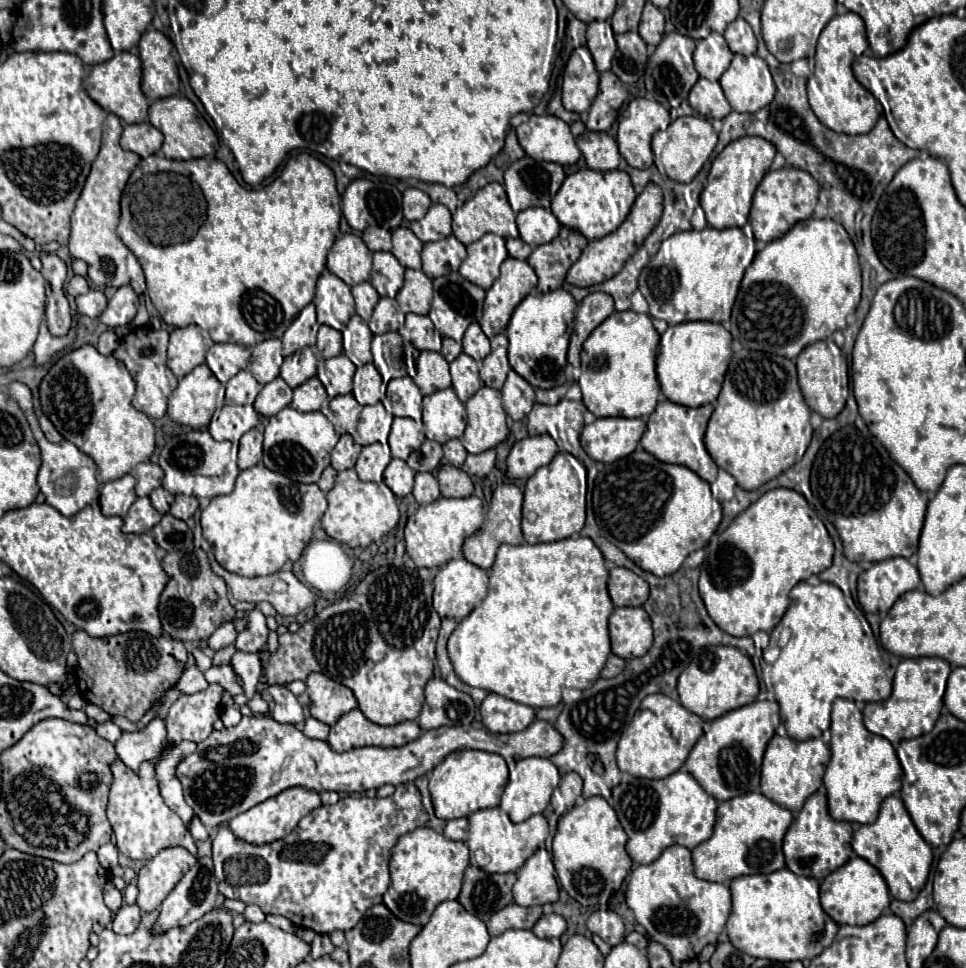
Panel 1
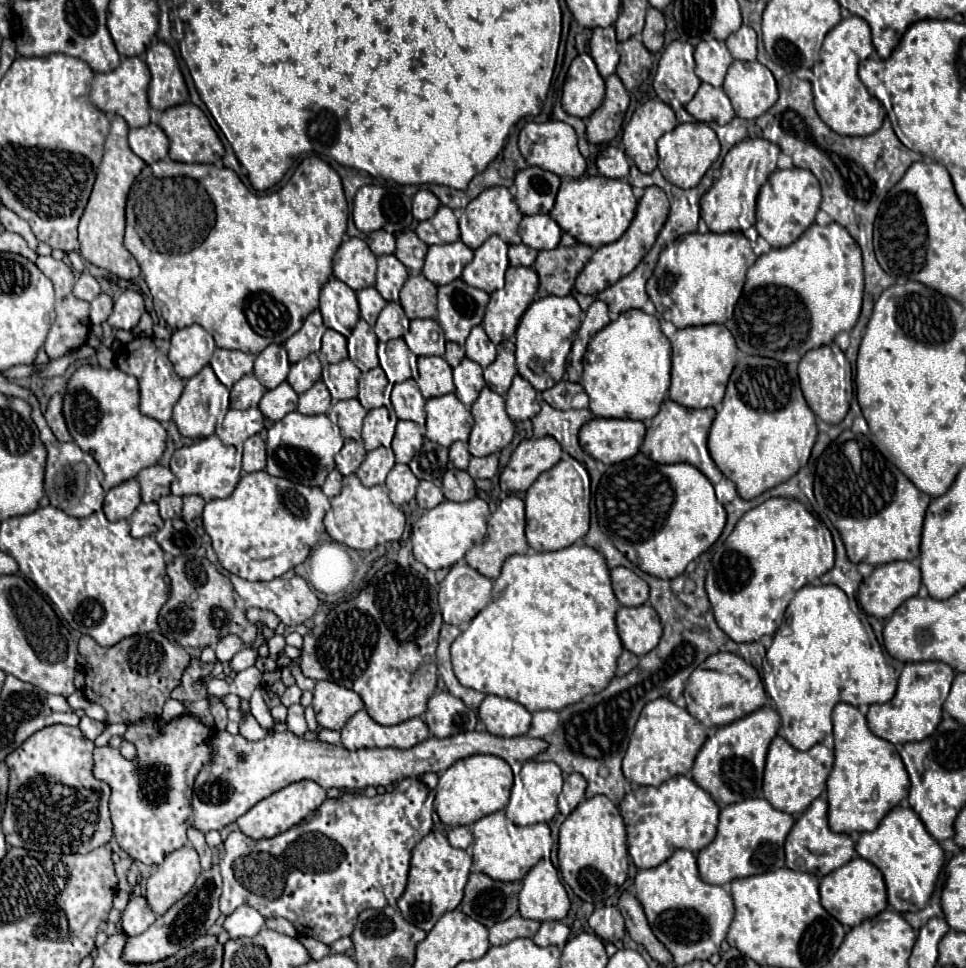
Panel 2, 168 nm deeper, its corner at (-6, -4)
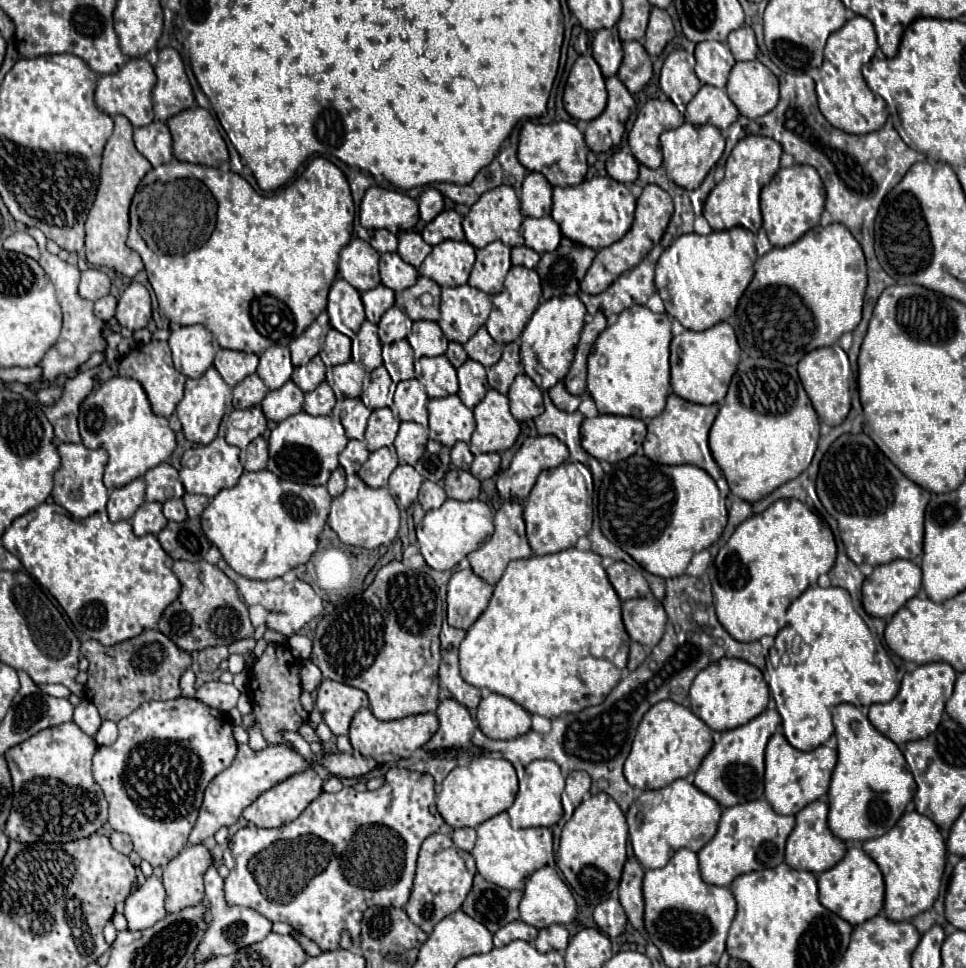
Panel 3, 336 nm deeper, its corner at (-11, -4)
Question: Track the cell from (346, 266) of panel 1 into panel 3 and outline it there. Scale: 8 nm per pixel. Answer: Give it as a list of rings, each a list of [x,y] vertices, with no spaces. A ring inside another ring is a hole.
[[[354,237],[340,251],[338,273],[354,289],[358,289],[360,293],[364,293],[364,291],[380,285],[378,259],[380,259],[380,253],[376,249],[372,249],[368,241],[362,241],[362,239]]]

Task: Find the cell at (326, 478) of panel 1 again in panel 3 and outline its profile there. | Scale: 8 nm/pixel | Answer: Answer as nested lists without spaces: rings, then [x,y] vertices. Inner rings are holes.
[[[338,467],[336,471],[332,471],[326,489],[328,489],[328,493],[330,493],[332,497],[338,497],[338,495],[344,493],[344,487],[346,487],[346,473],[344,473],[342,467]]]

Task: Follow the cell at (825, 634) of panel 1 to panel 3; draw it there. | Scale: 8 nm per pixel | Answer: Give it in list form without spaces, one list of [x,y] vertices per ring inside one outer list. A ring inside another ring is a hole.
[[[808,587],[786,613],[787,625],[775,637],[765,680],[780,713],[783,734],[800,751],[812,751],[834,733],[832,709],[840,703],[874,705],[896,697],[900,681],[882,641],[854,611],[842,587]]]

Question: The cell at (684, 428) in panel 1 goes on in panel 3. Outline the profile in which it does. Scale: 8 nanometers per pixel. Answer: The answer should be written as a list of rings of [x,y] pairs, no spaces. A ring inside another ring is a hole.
[[[670,395],[666,409],[648,421],[648,435],[644,439],[644,453],[648,459],[652,459],[654,463],[662,463],[662,465],[682,465],[682,463],[690,463],[696,465],[700,469],[704,469],[706,473],[710,473],[712,479],[720,479],[722,471],[716,465],[710,449],[708,449],[708,433],[710,427],[718,415],[720,405],[696,405],[690,401],[680,399],[678,395]]]

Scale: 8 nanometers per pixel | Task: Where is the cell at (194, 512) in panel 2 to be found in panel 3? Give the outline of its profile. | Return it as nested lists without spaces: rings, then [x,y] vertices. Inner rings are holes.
[[[186,493],[182,499],[188,509],[188,517],[198,517],[206,509],[206,505],[210,503],[210,499],[206,495],[188,495]]]

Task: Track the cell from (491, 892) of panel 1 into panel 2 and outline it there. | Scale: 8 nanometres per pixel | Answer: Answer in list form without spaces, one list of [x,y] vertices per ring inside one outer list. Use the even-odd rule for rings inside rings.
[[[471,873],[459,907],[481,925],[493,927],[517,913],[519,889],[521,883],[501,883],[483,873]]]

